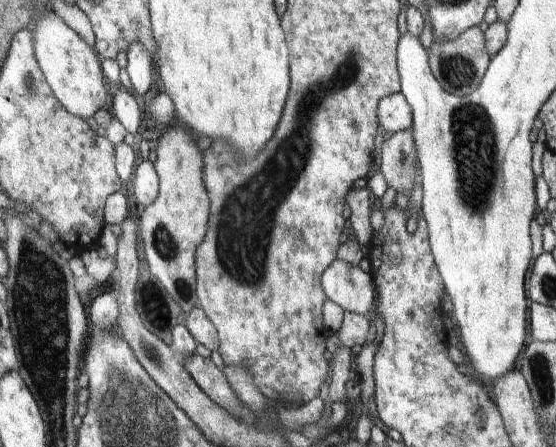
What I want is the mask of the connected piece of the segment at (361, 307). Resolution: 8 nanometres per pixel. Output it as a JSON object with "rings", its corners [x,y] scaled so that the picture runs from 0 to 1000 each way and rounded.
{"rings":[[[603,579],[595,593],[577,613],[577,638],[585,660],[592,671],[601,673],[615,687],[621,698],[635,698],[653,709],[660,709],[664,718],[674,720],[674,702],[667,698],[671,685],[671,617],[667,609],[649,604],[646,595],[628,593],[621,584]]]}

